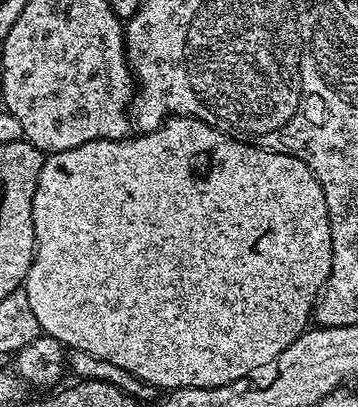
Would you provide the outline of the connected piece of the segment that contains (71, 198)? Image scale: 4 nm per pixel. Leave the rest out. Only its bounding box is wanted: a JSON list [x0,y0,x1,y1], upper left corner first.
[22,116,332,390]

